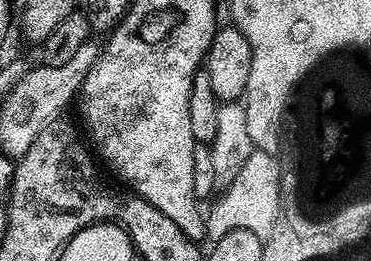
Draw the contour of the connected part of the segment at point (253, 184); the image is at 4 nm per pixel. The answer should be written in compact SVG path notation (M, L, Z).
M255 149L235 181L226 184L216 199L211 212L207 211L205 215L206 236L212 242L217 242L227 233L237 230L249 231L263 241L268 239L274 229L274 221L281 211L281 168L276 156Z

